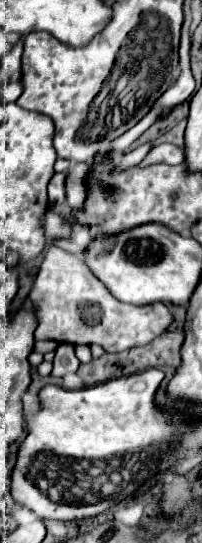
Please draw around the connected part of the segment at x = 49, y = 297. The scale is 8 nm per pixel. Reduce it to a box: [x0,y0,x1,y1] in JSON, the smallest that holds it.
[27,246,173,352]

